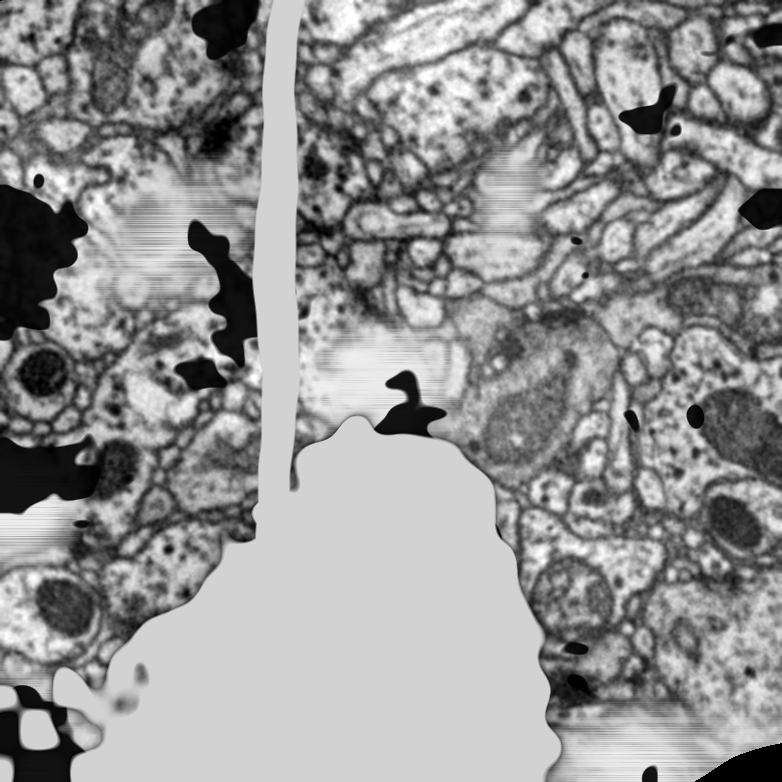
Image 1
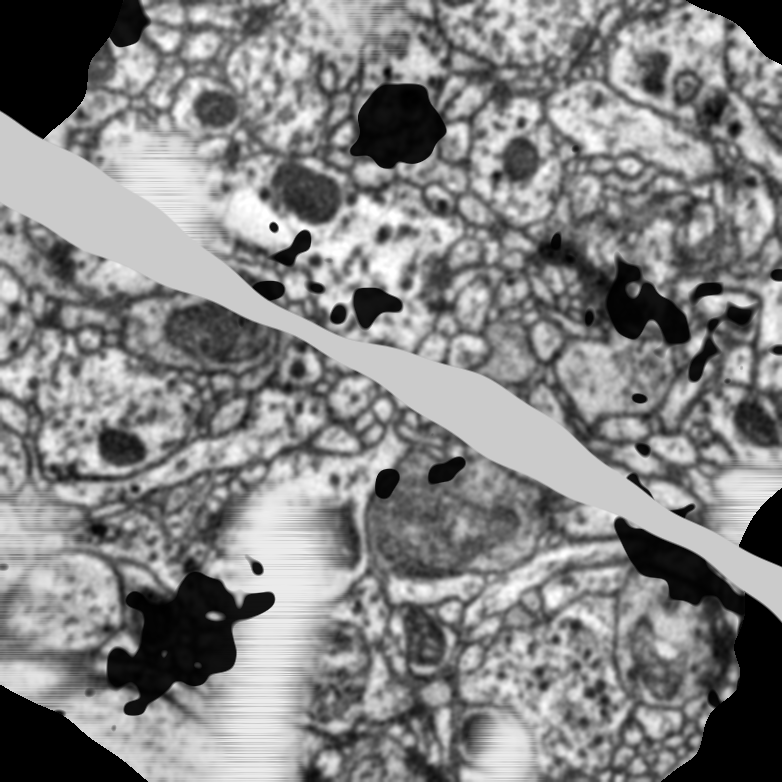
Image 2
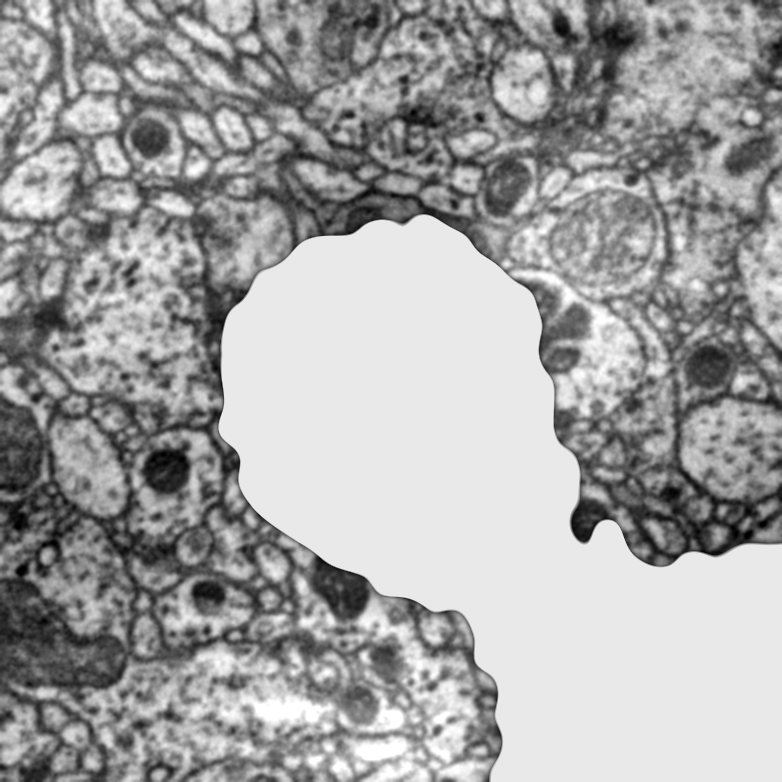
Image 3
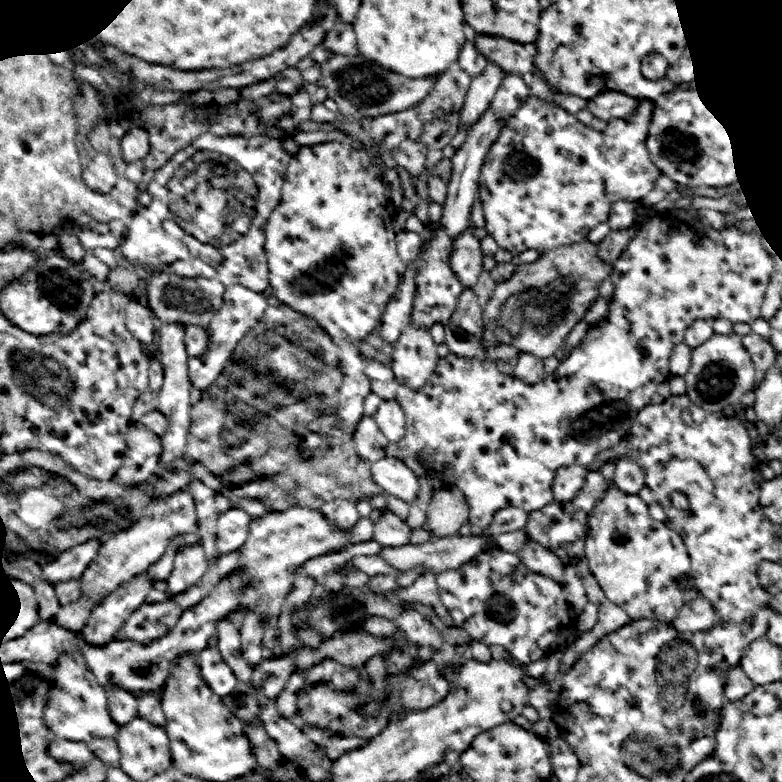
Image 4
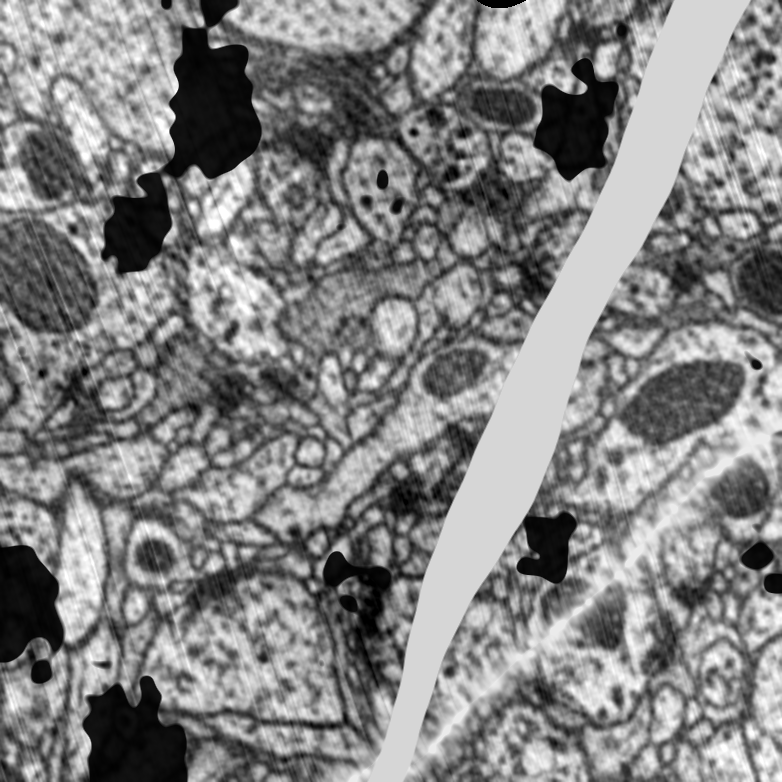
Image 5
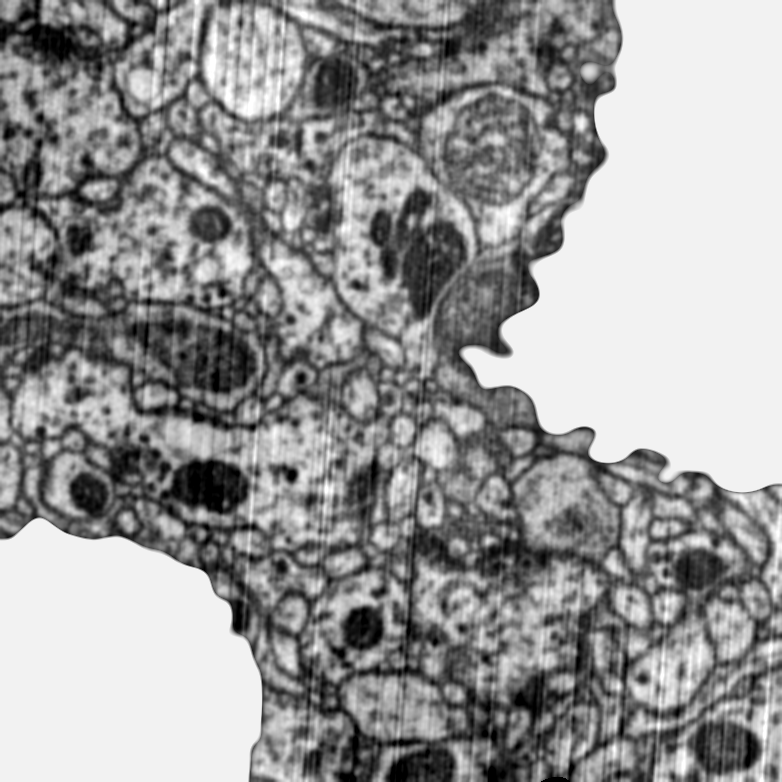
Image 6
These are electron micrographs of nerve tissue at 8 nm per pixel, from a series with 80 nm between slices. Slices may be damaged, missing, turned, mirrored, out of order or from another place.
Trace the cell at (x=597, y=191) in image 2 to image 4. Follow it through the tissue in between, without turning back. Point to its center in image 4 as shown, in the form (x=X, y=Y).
(x=420, y=629)

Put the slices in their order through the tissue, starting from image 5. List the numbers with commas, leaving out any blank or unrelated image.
5, 1, 4, 2, 6, 3

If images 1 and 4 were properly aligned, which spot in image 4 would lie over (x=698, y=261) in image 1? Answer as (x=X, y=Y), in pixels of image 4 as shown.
(x=107, y=547)

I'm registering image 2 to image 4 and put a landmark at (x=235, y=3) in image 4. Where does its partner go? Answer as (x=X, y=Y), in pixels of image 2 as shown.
(x=153, y=752)

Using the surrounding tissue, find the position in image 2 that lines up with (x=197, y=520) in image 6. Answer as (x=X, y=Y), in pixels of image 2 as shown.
(x=319, y=159)

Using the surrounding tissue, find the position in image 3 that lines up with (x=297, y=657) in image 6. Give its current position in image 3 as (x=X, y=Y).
(x=153, y=542)

